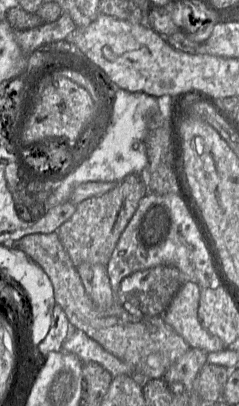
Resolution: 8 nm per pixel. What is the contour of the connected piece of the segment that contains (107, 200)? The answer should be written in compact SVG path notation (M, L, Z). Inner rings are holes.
M130 174L119 181L109 192L88 198L76 205L76 210L71 218L56 231L75 267L81 264L107 265L140 200L149 192L145 174Z

